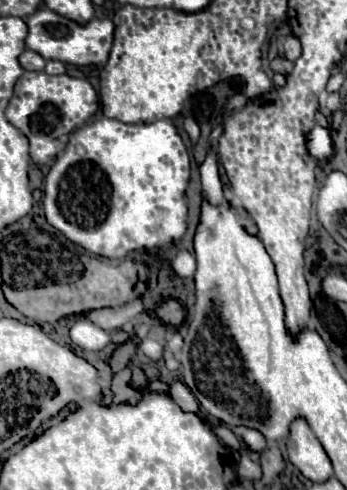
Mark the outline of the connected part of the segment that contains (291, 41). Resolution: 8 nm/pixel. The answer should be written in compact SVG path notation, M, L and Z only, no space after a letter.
M287 36L287 40L285 40L283 46L285 46L285 58L287 60L295 62L301 56L301 44L299 44L299 40L295 36Z

